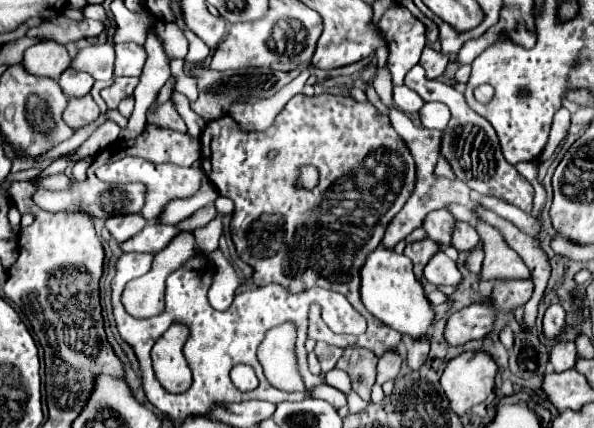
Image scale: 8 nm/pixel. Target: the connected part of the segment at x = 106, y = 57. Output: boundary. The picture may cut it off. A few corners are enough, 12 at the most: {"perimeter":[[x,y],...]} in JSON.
{"perimeter":[[113,45],[79,49],[69,67],[113,81]]}

